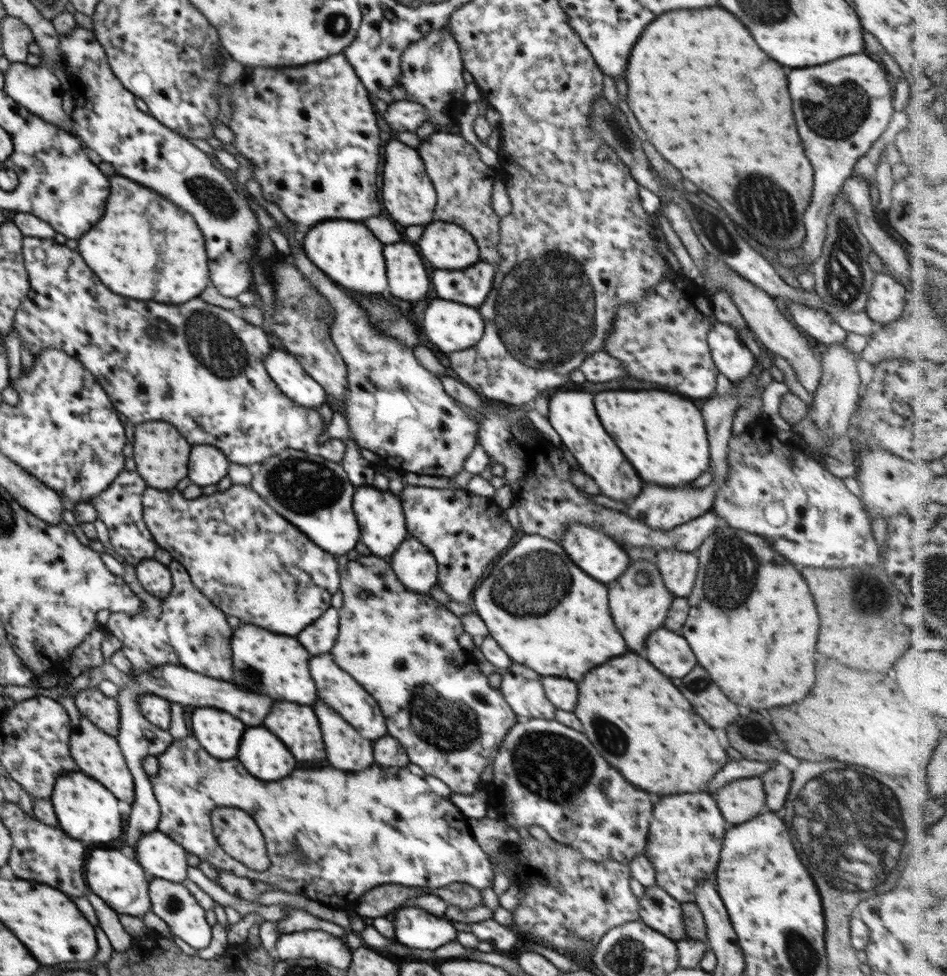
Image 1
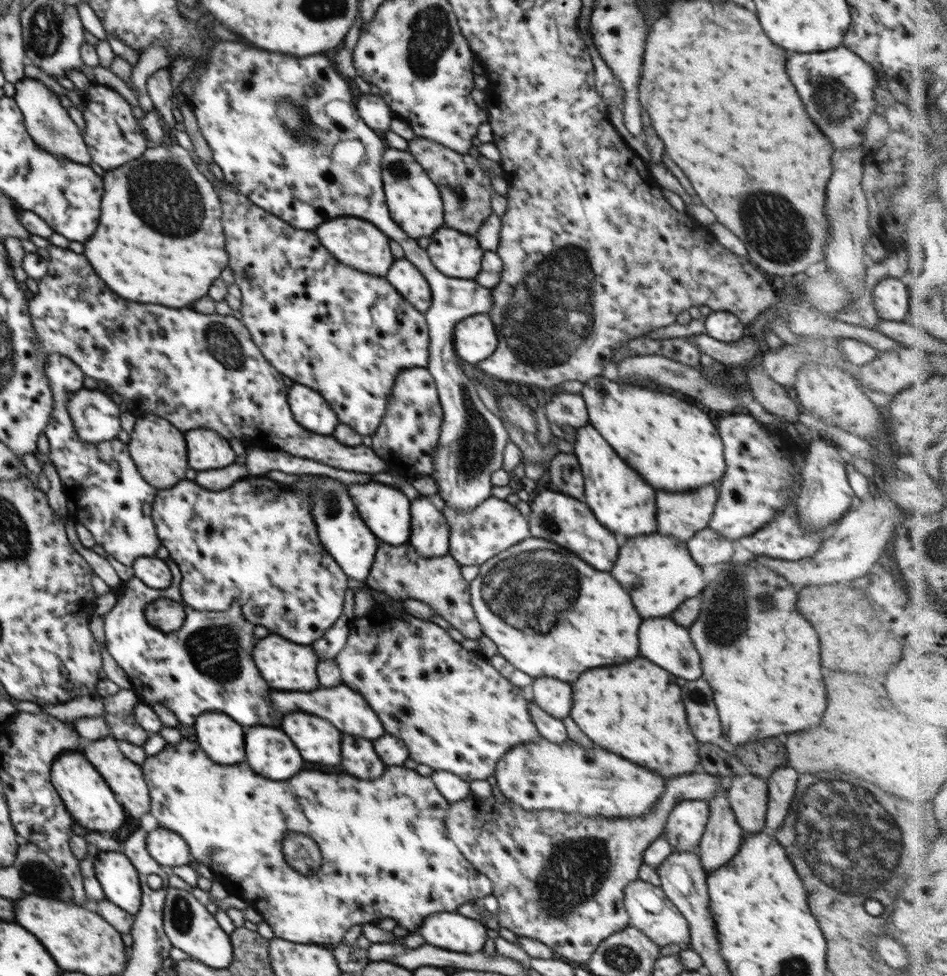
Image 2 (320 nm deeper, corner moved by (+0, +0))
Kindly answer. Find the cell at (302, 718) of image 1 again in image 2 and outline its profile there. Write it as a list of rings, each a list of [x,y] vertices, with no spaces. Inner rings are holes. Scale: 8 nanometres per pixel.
[[[292,712],[282,718],[282,730],[292,738],[302,758],[308,762],[340,764],[340,740],[338,732],[328,720],[310,716],[306,712]]]

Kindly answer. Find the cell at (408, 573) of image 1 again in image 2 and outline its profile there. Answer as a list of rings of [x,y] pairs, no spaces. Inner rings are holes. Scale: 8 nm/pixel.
[[[420,496],[411,501],[411,537],[409,543],[418,551],[420,556],[427,559],[449,554],[449,524],[444,513],[440,510],[440,503],[426,496]]]

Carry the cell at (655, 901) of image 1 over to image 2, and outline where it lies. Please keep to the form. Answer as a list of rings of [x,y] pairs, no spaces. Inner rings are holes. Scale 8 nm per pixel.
[[[639,880],[628,884],[625,889],[624,906],[629,916],[629,926],[640,929],[652,942],[658,946],[678,944],[685,948],[691,947],[691,932],[688,921],[677,906],[666,897],[660,887]]]

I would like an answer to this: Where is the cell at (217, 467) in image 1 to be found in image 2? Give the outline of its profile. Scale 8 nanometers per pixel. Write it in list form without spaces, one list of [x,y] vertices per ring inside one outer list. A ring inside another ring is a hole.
[[[195,428],[186,432],[185,440],[188,442],[188,464],[194,470],[219,469],[235,463],[237,456],[230,442],[216,431]]]

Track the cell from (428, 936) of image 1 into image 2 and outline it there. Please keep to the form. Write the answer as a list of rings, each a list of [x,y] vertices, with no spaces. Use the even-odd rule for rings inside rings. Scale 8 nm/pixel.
[[[439,912],[428,916],[420,928],[426,944],[452,952],[478,952],[486,942],[486,928],[457,912]]]

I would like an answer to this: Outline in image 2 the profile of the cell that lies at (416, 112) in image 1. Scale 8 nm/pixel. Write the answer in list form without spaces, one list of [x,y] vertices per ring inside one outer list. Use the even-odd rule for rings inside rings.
[[[376,91],[358,96],[355,103],[360,118],[372,130],[381,134],[390,131],[390,122],[393,118],[398,117]]]

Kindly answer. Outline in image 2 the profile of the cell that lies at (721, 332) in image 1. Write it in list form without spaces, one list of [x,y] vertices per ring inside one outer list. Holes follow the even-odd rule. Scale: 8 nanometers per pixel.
[[[712,311],[704,321],[706,334],[719,342],[732,343],[746,334],[745,324],[728,311]]]

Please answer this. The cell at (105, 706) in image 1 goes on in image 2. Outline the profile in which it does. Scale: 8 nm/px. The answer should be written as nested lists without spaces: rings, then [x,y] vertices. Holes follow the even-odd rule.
[[[120,689],[115,695],[102,697],[104,701],[103,718],[110,727],[110,736],[142,747],[151,735],[136,721],[133,710],[140,703],[138,690]]]

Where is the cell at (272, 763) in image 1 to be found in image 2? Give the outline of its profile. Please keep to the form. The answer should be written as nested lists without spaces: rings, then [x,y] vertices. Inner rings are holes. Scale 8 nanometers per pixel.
[[[248,728],[244,736],[246,762],[264,778],[286,780],[304,768],[298,748],[292,740],[276,728]]]

